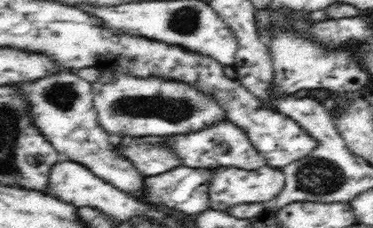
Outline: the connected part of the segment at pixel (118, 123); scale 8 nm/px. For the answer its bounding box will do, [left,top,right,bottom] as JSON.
[91,67,226,138]

